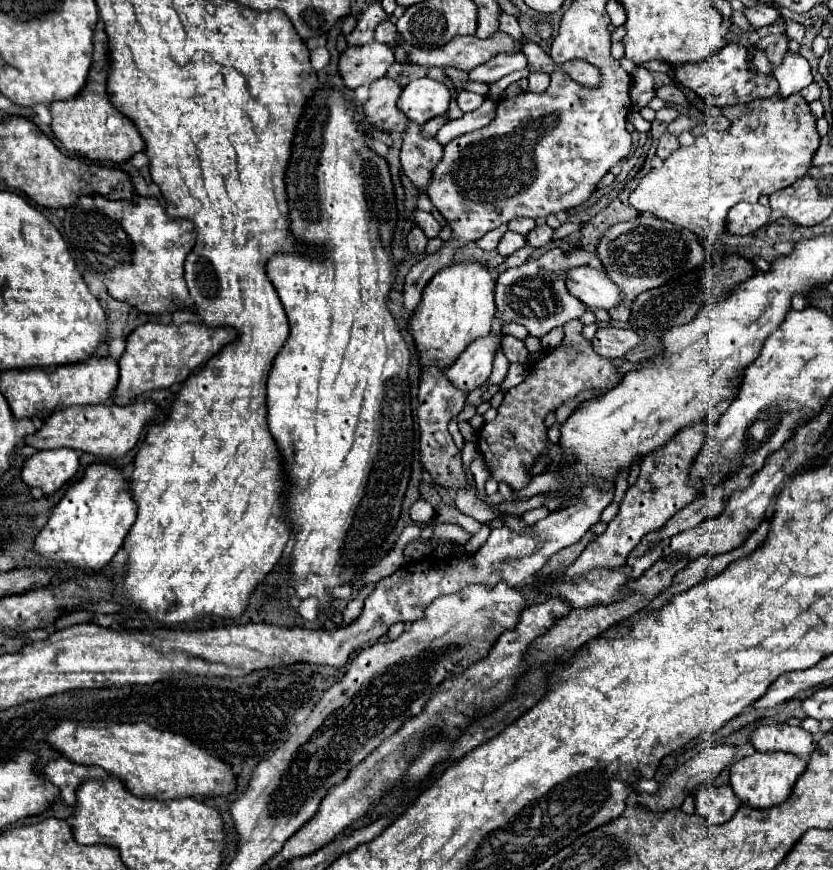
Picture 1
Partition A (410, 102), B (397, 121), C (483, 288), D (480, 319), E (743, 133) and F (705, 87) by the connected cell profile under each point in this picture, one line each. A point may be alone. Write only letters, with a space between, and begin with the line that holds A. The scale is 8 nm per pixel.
A
B
C D
E
F

